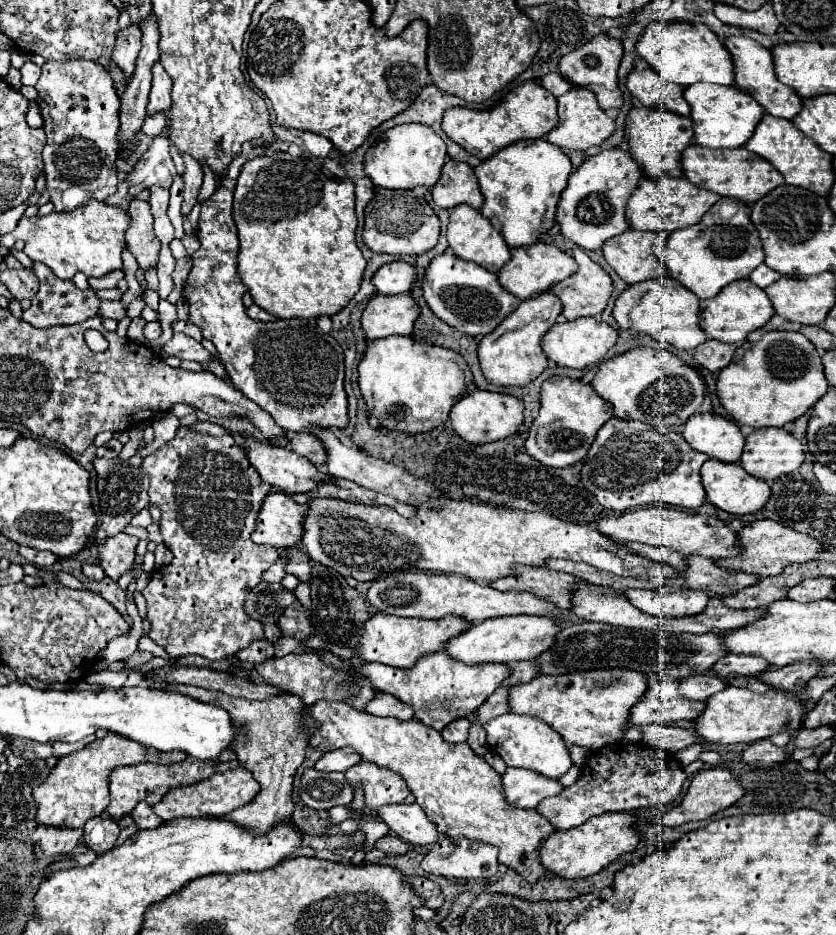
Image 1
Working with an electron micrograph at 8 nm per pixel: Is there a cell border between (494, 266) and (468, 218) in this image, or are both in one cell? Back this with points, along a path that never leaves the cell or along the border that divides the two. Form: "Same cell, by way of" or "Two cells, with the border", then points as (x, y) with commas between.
Same cell, by way of (471, 241)

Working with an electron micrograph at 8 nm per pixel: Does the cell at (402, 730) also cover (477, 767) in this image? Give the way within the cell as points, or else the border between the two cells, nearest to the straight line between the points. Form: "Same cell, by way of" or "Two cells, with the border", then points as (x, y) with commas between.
Same cell, by way of (447, 766), (470, 761)

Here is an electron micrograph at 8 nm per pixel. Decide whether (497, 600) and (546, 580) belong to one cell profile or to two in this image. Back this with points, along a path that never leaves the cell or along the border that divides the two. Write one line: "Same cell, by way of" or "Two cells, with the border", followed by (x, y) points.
Two cells, with the border (489, 584), (494, 589), (502, 591), (529, 591), (531, 594), (554, 603), (561, 610)

